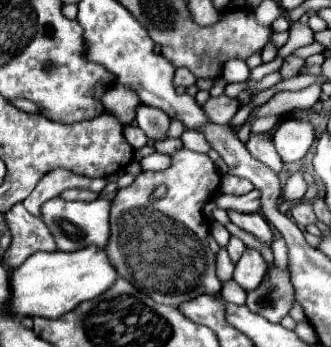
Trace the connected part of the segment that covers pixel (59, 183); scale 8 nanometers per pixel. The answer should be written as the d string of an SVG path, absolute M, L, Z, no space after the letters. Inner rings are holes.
M52 170L52 174L46 174L22 204L32 216L40 216L42 204L48 202L50 198L60 196L68 188L84 188L84 190L92 190L100 194L106 184L108 184L106 178L92 180L86 176L76 176L68 170Z

